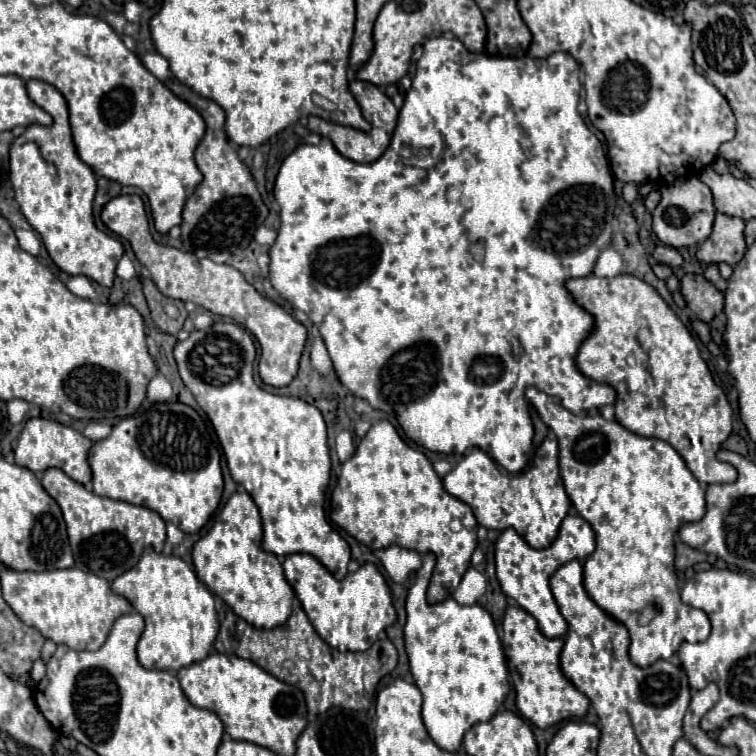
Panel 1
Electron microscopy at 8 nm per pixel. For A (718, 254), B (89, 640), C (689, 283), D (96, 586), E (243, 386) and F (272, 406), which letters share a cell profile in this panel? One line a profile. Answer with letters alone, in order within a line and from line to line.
A
B D
C
E F

